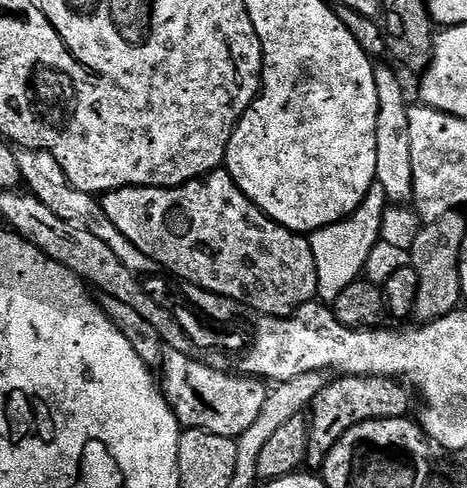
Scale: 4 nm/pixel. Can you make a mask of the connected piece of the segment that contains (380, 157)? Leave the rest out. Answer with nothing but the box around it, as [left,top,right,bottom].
[374,65,415,206]

